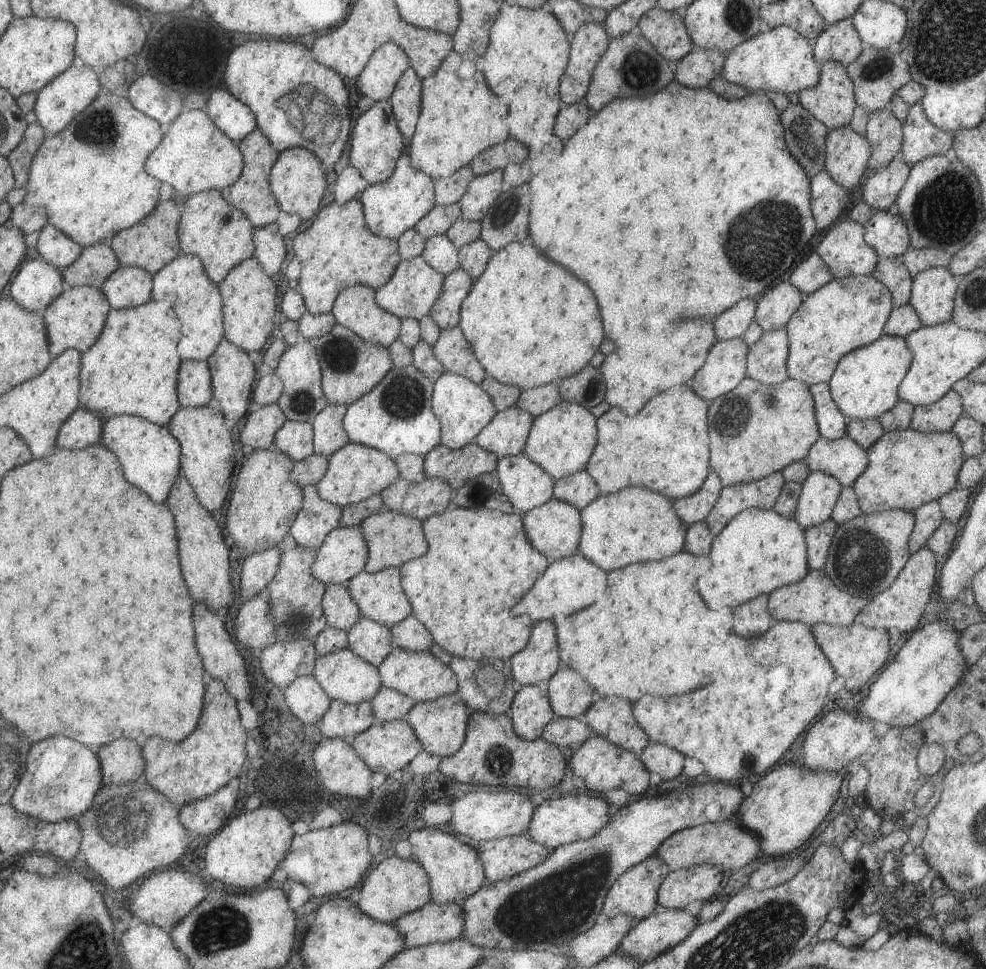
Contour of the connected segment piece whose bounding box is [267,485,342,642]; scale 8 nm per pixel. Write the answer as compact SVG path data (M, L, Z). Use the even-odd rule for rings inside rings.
M316 485L303 486L303 499L300 512L292 522L290 534L297 546L293 550L286 550L281 557L276 576L269 581L269 608L272 611L272 623L277 641L294 641L303 637L313 640L327 624L322 609L322 596L325 585L313 578L311 565L316 557L316 550L323 539L338 526L341 509L339 505L325 502L319 498Z

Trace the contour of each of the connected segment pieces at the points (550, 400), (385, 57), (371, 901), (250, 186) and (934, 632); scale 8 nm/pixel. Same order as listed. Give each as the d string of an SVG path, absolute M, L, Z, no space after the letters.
M547 383L526 391L520 391L514 406L527 411L534 418L547 412L561 401L556 383Z
M391 41L379 46L357 76L356 91L373 101L389 101L399 76L410 67L405 52Z
M395 855L386 857L371 869L362 883L356 905L373 920L392 924L401 915L421 908L430 900L429 879L422 866L413 859Z
M253 129L251 133L239 141L241 154L244 159L244 168L241 178L230 187L222 190L223 196L243 214L249 218L253 231L276 220L279 206L271 189L270 178L272 166L279 156L279 152L272 146L269 139L259 130Z
M930 622L903 637L891 663L887 663L877 680L866 687L862 700L855 706L858 714L895 727L915 724L935 711L949 690L968 673L959 650L961 634L941 624L943 622Z

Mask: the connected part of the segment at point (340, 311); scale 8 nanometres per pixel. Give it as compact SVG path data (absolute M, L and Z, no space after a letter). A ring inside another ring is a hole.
M365 285L345 287L335 297L332 309L329 311L334 316L337 325L344 326L354 332L361 340L370 345L385 347L398 338L400 320L390 312L377 306L374 301L374 289Z

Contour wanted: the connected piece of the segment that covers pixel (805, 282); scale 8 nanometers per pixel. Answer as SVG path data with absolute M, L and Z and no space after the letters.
M814 252L793 269L788 281L804 296L821 288L831 279L829 268Z

